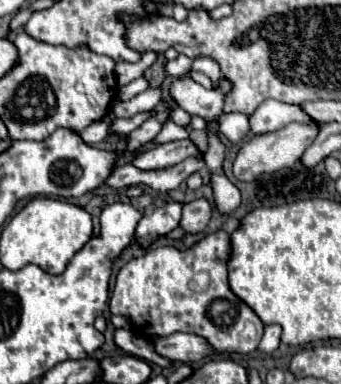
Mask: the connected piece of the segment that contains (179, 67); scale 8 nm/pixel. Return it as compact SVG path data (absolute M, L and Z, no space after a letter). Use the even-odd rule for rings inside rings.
M179 57L175 61L167 63L167 73L173 77L181 77L185 73L191 71L191 61L179 61Z

